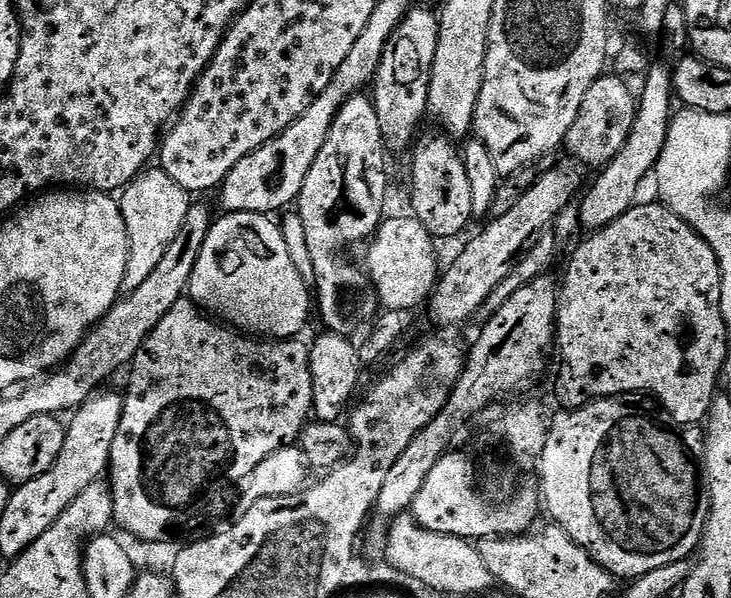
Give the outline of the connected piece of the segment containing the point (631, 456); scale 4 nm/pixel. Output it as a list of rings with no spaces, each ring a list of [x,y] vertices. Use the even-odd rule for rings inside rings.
[[[609,396],[606,400],[592,400],[581,408],[560,410],[553,420],[551,417],[548,436],[538,457],[538,487],[543,507],[554,523],[611,576],[624,582],[637,580],[650,574],[650,570],[688,560],[701,545],[708,516],[707,503],[702,499],[702,468],[698,463],[701,448],[701,433],[682,430],[652,398]]]

